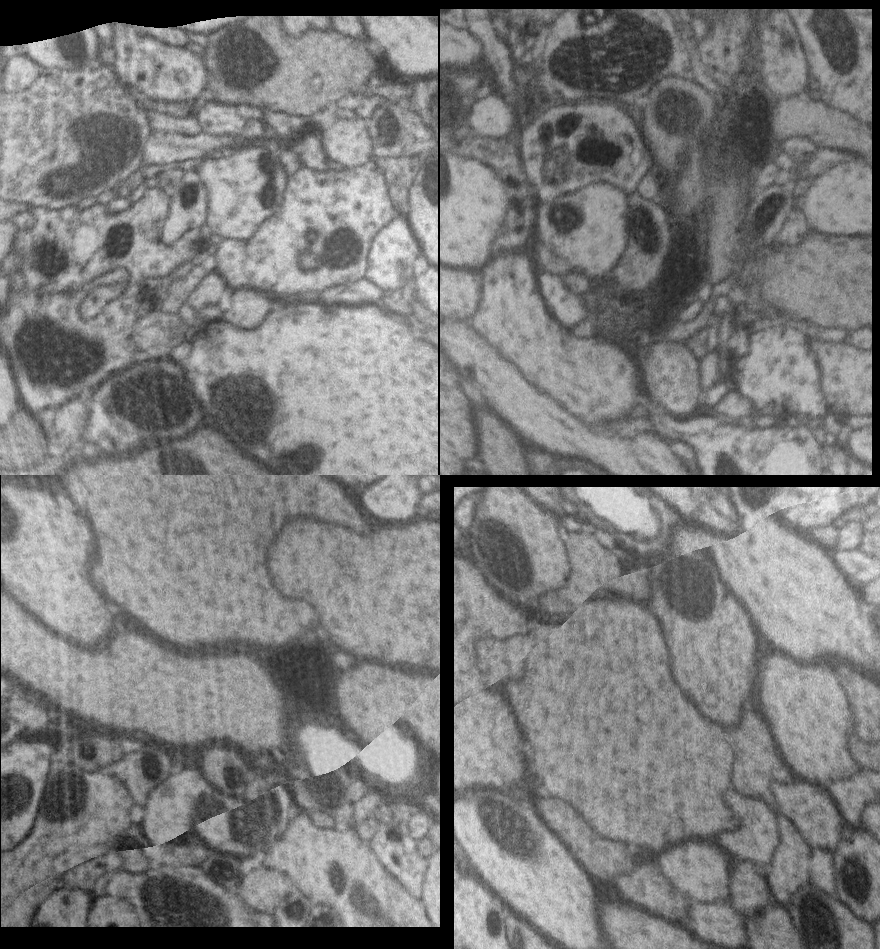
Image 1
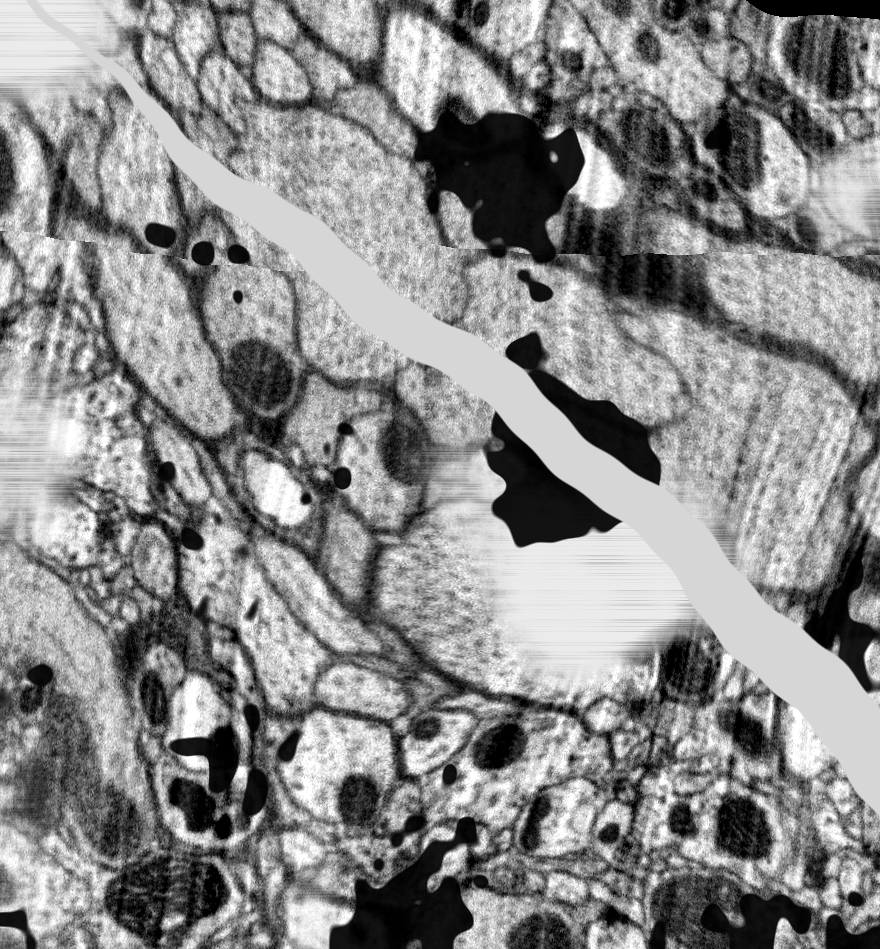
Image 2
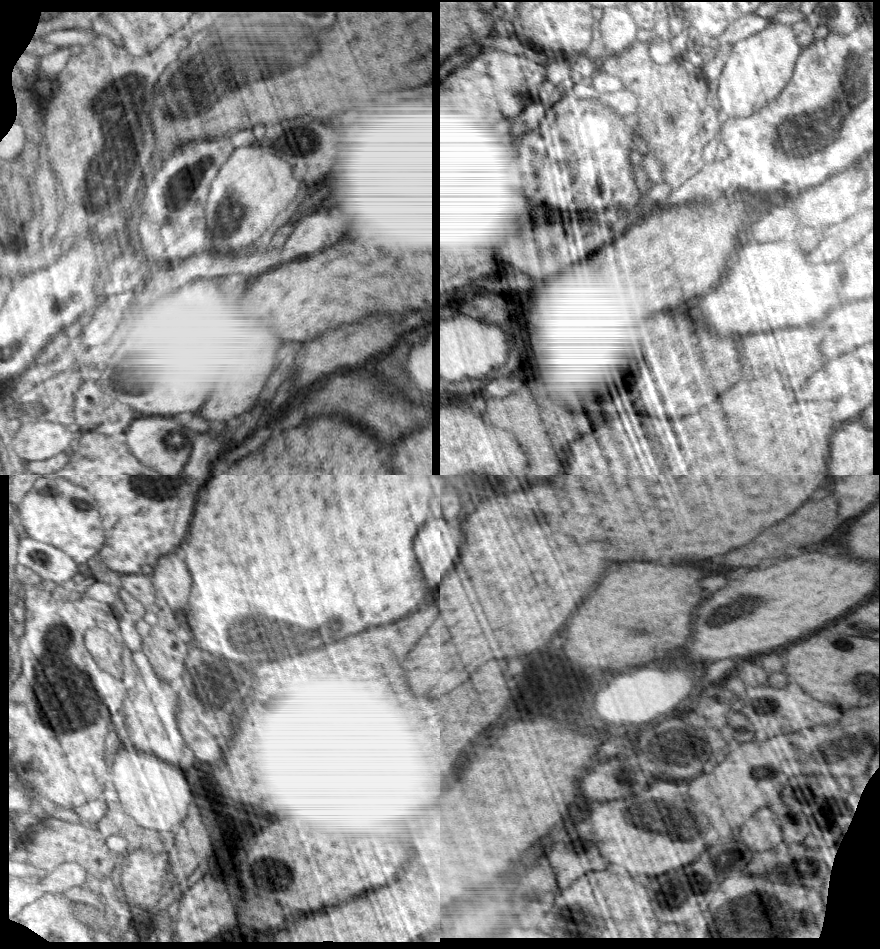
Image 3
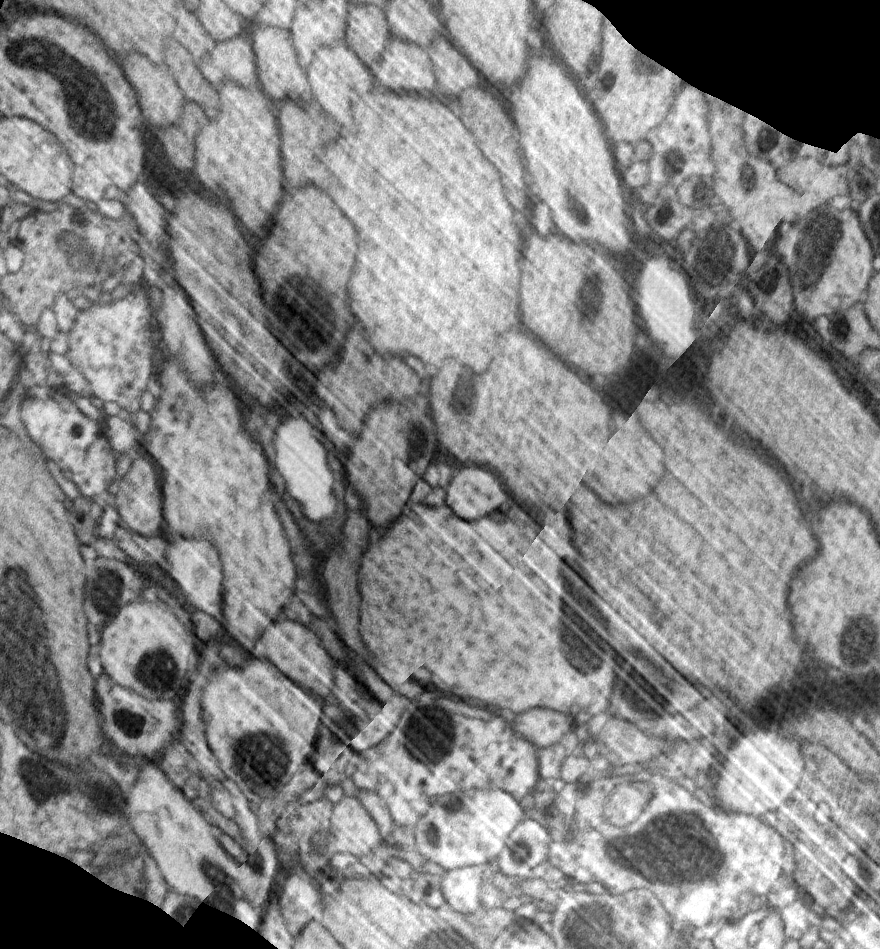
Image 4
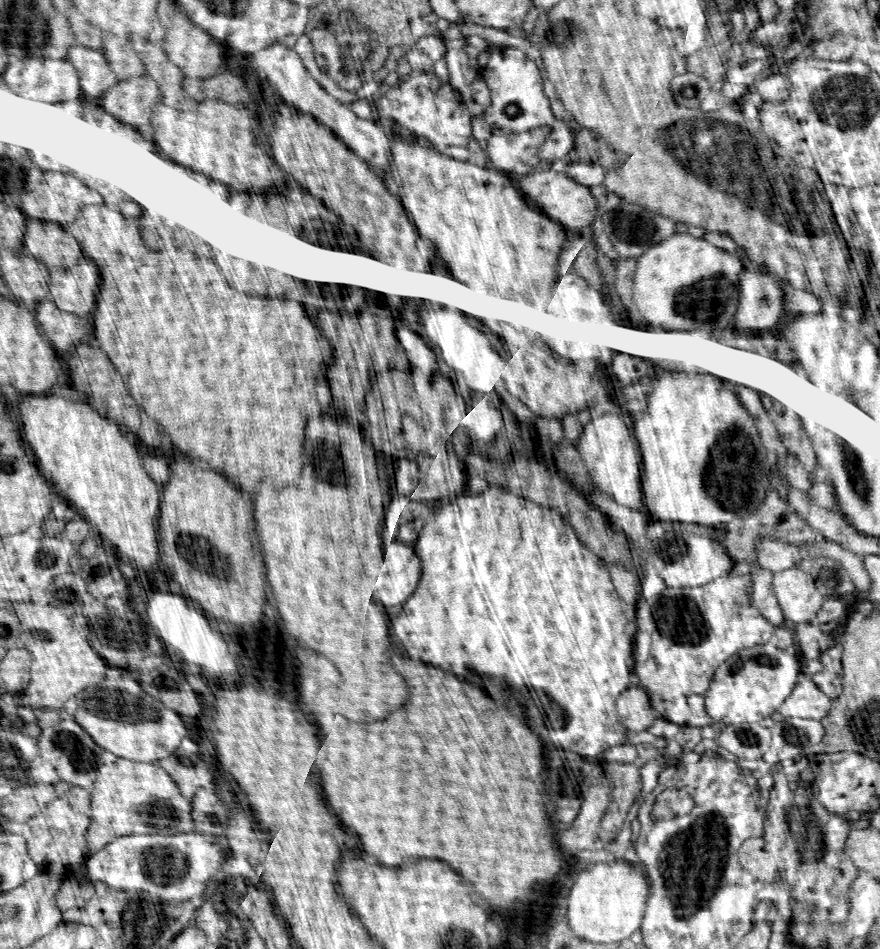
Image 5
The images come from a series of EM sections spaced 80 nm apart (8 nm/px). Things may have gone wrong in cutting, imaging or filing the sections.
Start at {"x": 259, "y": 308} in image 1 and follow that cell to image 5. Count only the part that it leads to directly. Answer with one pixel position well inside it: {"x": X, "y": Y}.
{"x": 634, "y": 712}

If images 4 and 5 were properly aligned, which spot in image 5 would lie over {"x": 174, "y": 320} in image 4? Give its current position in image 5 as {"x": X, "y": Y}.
{"x": 377, "y": 144}

